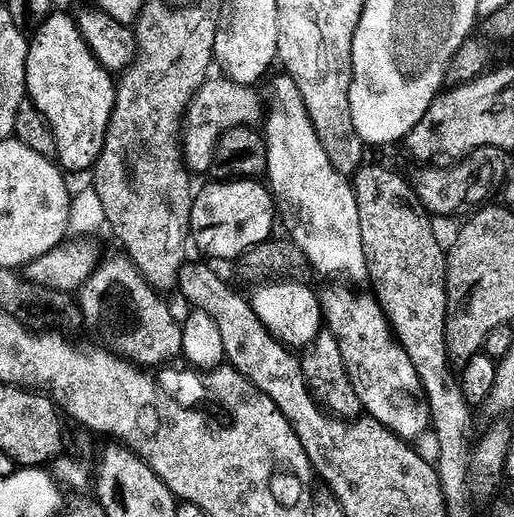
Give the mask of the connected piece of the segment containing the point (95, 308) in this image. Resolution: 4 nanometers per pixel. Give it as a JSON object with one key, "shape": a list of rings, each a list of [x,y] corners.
{"shape":[[[125,252],[118,253],[104,253],[99,266],[78,291],[77,305],[82,321],[99,330],[100,336],[104,338],[100,339],[120,357],[144,368],[166,367],[178,359],[175,357],[183,354],[183,326],[175,319],[174,312],[167,307],[167,302],[163,299],[166,297],[147,283],[134,260]]]}

